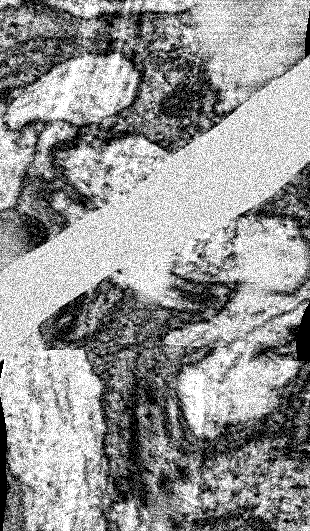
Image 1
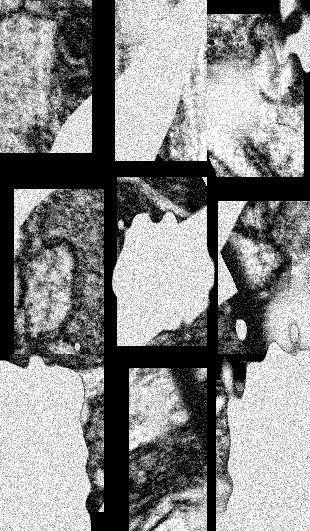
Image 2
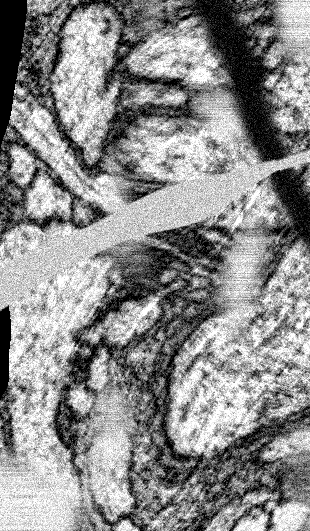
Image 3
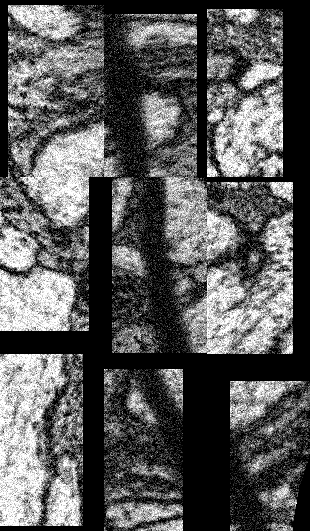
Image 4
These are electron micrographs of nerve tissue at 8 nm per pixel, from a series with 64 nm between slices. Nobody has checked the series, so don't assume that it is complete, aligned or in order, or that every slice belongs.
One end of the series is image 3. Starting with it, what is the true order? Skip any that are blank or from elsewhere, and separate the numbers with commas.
3, 2, 4, 1

